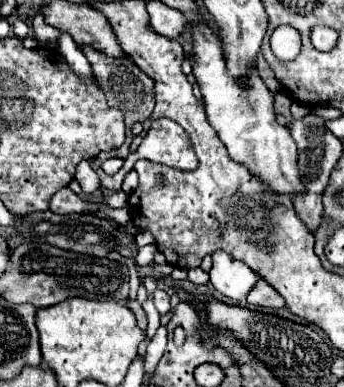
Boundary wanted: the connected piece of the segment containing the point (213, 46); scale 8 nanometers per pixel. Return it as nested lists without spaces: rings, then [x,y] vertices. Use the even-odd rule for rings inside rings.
[[[205,21],[195,23],[193,37],[193,73],[203,93],[209,123],[219,133],[231,159],[241,163],[249,173],[257,175],[257,179],[261,179],[261,183],[265,183],[271,191],[277,191],[277,195],[289,195],[295,199],[301,191],[305,191],[305,185],[301,183],[301,173],[297,171],[295,141],[289,129],[275,121],[273,93],[255,71],[243,81],[237,81],[227,73],[221,43]]]

